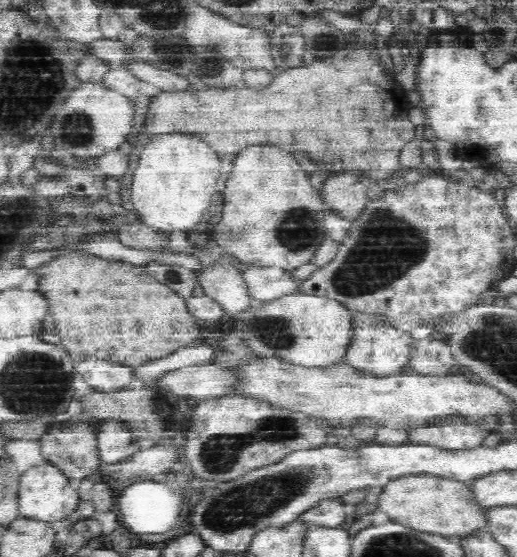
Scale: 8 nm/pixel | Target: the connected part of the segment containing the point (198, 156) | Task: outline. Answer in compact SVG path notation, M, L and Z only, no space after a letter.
M183 132L161 134L149 141L149 145L141 151L135 159L135 169L130 185L130 199L134 206L137 220L151 227L158 235L168 238L175 229L191 229L203 221L205 209L211 207L211 199L217 191L219 171L217 165L221 163L201 137L191 137Z

